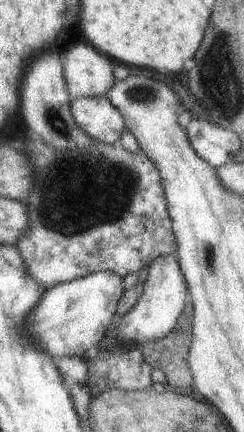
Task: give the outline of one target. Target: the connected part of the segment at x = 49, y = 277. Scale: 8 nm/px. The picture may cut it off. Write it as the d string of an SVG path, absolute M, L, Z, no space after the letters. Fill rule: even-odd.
M38 137L34 138L35 142L25 140L27 150L22 150L35 172L33 188L24 203L29 228L23 236L19 236L16 247L25 260L29 276L37 284L51 289L99 270L109 270L125 278L133 272L139 273L159 256L171 255L177 250L173 222L157 166L141 148L137 152L129 152L119 142L108 144L94 140L91 148L61 150Z

